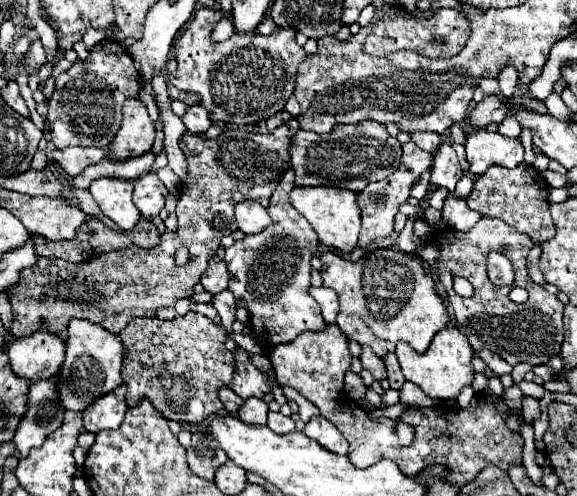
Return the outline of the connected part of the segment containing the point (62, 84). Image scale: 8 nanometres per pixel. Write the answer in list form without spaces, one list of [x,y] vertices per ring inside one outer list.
[[[112,39],[96,43],[90,47],[90,57],[86,61],[76,59],[68,71],[56,77],[56,89],[48,101],[46,115],[52,143],[58,149],[70,145],[108,149],[122,123],[122,103],[128,97],[136,99],[140,87],[140,73],[122,45]]]

